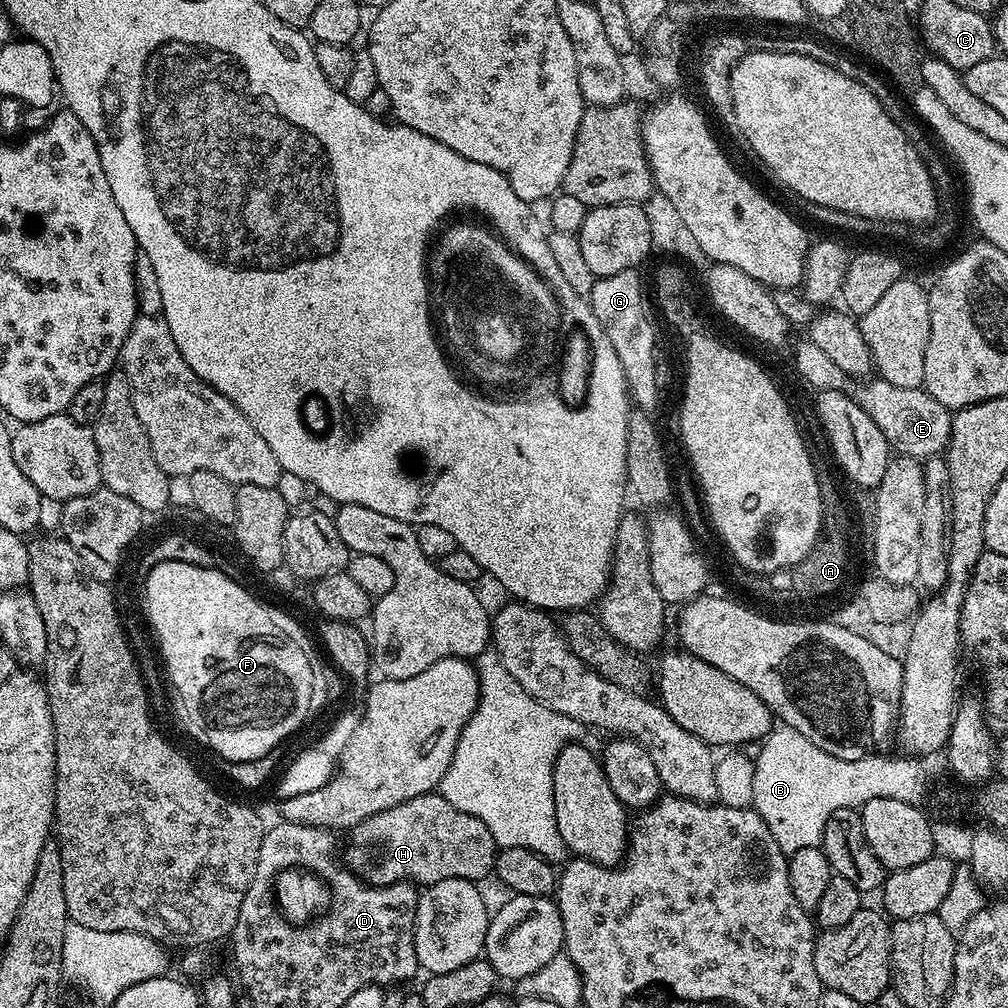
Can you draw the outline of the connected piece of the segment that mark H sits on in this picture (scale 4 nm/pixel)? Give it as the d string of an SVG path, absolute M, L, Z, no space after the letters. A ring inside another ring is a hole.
M433 790L425 796L410 798L390 810L382 810L373 816L367 816L362 822L353 824L347 833L348 841L343 841L343 867L360 877L365 884L383 886L411 882L416 886L437 884L443 880L470 880L480 882L484 875L493 871L496 863L498 845L493 840L490 830L474 814L450 806L439 791Z

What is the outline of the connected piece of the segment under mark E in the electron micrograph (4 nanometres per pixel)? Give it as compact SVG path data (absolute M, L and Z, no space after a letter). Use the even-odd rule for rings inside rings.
M868 378L857 384L860 385L856 389L851 389L852 399L870 414L870 418L874 418L874 426L886 434L886 442L893 453L927 458L941 455L947 449L952 437L953 413L923 387L894 386L879 378Z

